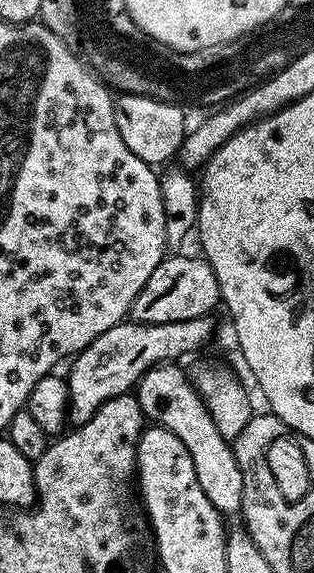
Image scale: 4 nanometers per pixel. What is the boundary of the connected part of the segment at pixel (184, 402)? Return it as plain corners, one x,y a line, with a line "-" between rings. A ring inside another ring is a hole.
167,363
153,365
137,383
136,396
142,408
143,418
152,420
161,428
172,431
188,447
188,455
192,455
192,463
196,467
196,479
200,487
204,487
204,495
208,495
208,503
216,507
223,515
241,514
242,496
244,495
244,479
240,471
240,463
236,463
234,446
216,431
216,423
203,403
201,395
195,389
193,380
181,369
181,364

